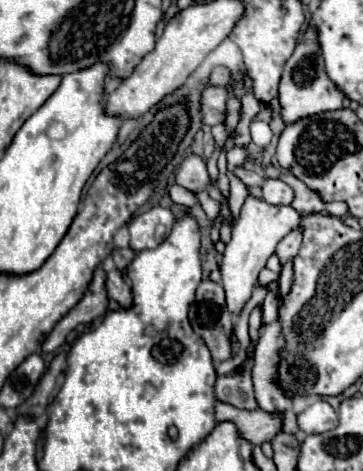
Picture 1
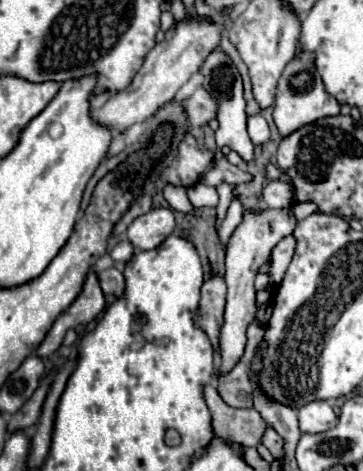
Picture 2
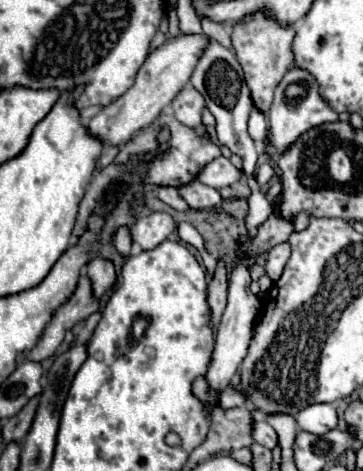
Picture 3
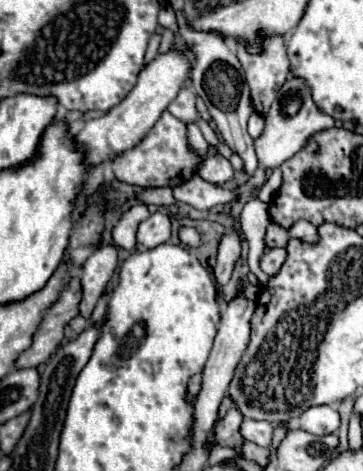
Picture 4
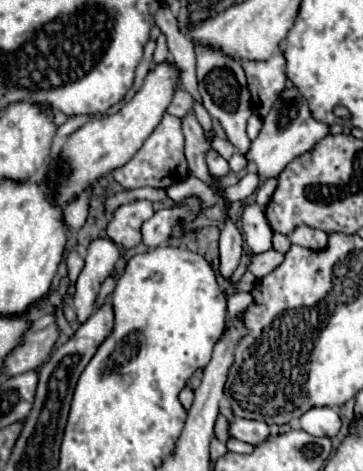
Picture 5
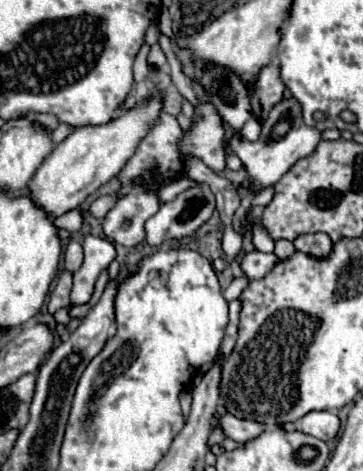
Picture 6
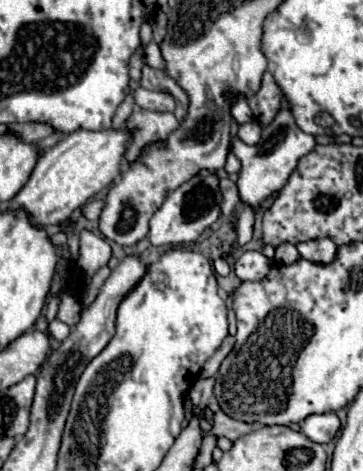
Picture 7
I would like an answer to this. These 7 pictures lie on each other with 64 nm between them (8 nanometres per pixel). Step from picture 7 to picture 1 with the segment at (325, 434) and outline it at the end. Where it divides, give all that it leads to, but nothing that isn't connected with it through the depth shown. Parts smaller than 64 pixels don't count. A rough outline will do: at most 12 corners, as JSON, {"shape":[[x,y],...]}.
{"shape":[[316,400],[298,414],[304,434],[322,434],[338,424],[326,400]]}

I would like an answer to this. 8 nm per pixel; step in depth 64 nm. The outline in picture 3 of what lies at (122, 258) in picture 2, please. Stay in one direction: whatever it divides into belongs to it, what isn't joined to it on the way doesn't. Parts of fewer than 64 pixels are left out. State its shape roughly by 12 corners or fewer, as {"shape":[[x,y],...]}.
{"shape":[[120,226],[114,244],[122,256],[130,254],[130,226]]}

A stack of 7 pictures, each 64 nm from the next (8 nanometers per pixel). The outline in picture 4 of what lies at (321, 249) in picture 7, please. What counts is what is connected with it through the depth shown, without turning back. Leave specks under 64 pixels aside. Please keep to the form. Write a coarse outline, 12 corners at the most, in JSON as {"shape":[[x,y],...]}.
{"shape":[[298,220],[290,228],[290,238],[314,244],[316,226]]}

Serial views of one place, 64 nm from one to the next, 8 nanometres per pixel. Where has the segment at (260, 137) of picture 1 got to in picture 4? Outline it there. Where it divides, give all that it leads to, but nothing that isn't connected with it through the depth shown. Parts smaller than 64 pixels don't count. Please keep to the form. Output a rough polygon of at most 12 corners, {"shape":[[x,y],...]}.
{"shape":[[254,112],[248,120],[248,134],[260,136],[264,118]]}

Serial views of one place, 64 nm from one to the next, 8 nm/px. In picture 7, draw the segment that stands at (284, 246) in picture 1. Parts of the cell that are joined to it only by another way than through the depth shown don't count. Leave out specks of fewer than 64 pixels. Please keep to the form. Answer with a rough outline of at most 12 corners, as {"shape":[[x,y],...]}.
{"shape":[[244,252],[234,266],[240,280],[262,280],[270,262],[262,252]]}

